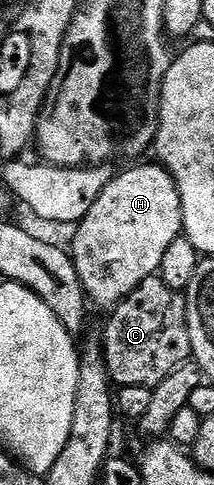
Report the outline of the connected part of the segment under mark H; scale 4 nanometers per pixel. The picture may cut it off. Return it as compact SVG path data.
M138 162L129 165L125 172L114 174L113 179L99 193L99 197L91 205L87 217L76 224L73 235L71 254L73 264L79 273L79 281L83 285L90 304L98 303L101 307L112 309L121 300L129 296L143 281L154 278L161 270L163 253L171 246L171 241L182 238L183 213L181 212L181 198L177 192L177 182L172 173L160 162Z

